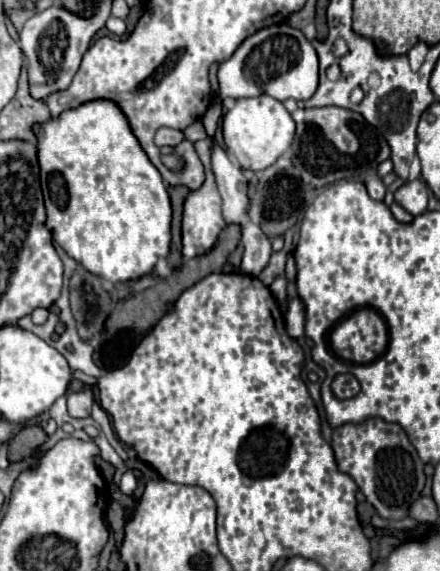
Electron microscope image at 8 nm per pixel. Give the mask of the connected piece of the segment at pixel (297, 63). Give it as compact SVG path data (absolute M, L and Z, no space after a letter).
M287 23L271 25L259 29L247 37L239 49L219 65L219 91L221 97L259 97L263 93L285 101L307 101L317 91L319 81L319 59L315 47L305 39L299 29L289 27Z

